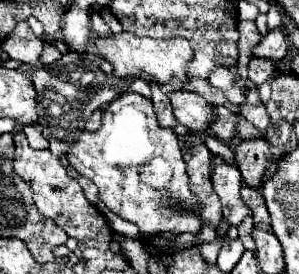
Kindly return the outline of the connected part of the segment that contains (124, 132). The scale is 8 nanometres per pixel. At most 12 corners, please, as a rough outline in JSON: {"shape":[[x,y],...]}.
{"shape":[[125,92],[67,156],[143,236],[197,234],[179,138]]}

